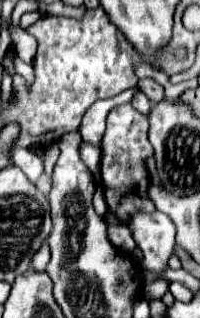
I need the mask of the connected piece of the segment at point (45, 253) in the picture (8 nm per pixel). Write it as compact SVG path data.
M44 242L42 248L34 254L34 258L32 258L32 266L34 266L36 270L44 270L46 264L48 264L48 260L50 260L50 246L48 246L48 242Z

